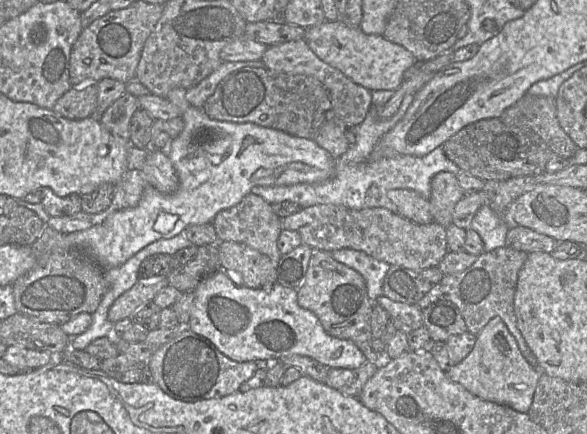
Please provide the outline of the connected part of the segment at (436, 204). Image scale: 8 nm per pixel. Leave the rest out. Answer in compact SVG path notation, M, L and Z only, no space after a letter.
M442 171L433 176L429 198L433 222L444 227L454 223L455 205L464 197L465 193L452 173Z

